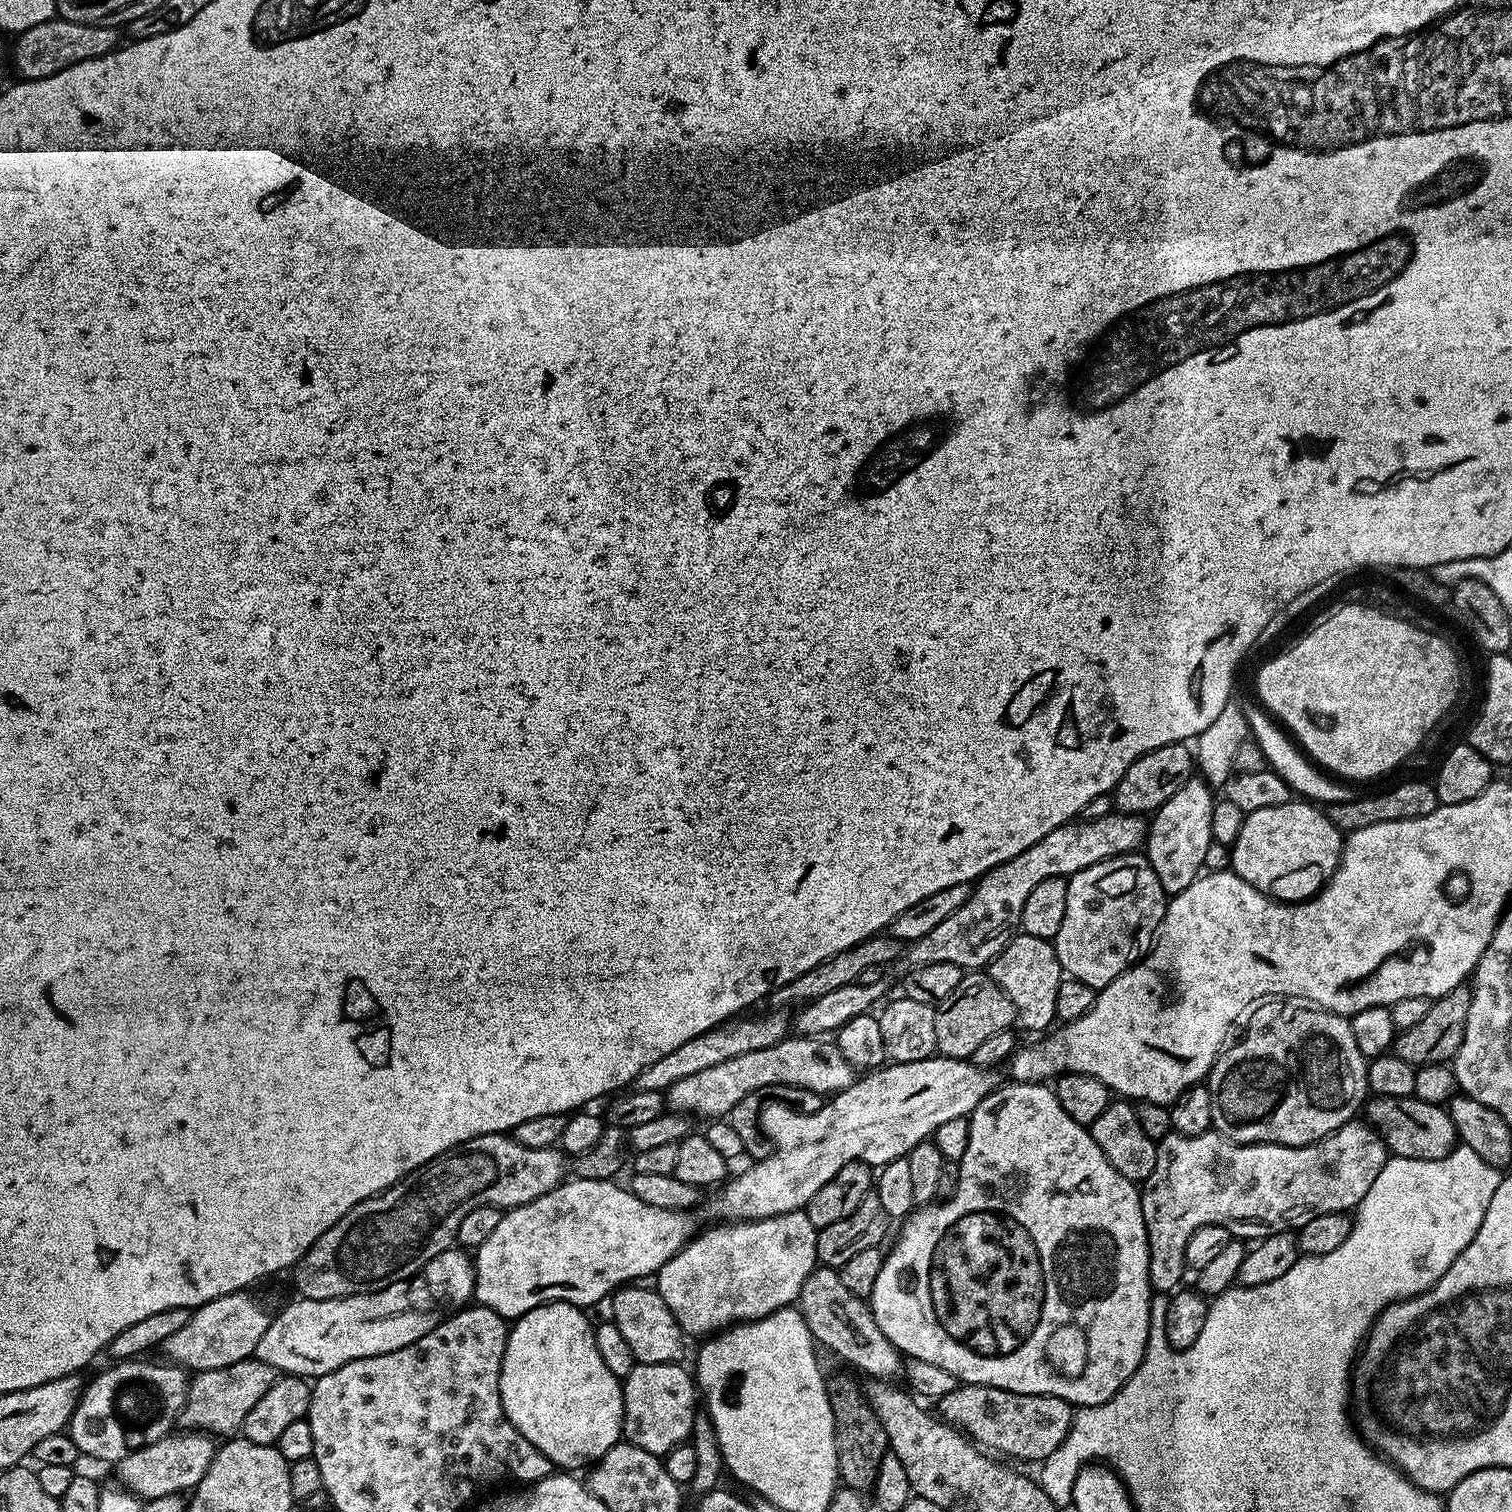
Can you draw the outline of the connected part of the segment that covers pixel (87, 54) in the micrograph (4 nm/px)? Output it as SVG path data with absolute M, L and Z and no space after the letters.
M53 18L38 26L30 26L30 30L15 37L16 53L12 56L12 64L20 80L50 78L78 62L102 58L107 52L115 52L121 43L120 32L121 29L116 26L107 28L101 24L75 24Z

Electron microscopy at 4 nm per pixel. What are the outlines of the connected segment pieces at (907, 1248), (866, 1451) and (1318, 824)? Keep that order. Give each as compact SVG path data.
M1007 1083L993 1088L968 1117L970 1142L966 1142L966 1154L958 1162L960 1177L952 1197L917 1207L903 1221L904 1229L896 1245L887 1249L882 1271L874 1282L870 1307L882 1334L886 1334L899 1352L913 1360L934 1362L934 1366L950 1370L957 1381L985 1384L1027 1396L1057 1396L1073 1406L1089 1408L1105 1404L1138 1370L1150 1334L1153 1291L1148 1273L1148 1235L1142 1218L1140 1192L1133 1181L1110 1166L1106 1154L1098 1150L1098 1142L1094 1142L1091 1131L1074 1122L1074 1118L1062 1110L1062 1102L1058 1102L1055 1091L1047 1083Z
M829 1375L826 1383L830 1410L834 1414L834 1438L840 1484L862 1494L867 1493L874 1486L874 1478L878 1478L878 1462L882 1462L884 1455L890 1451L886 1430L882 1422L878 1422L878 1416L864 1397L863 1387L859 1383L856 1385L854 1377Z
M1296 798L1291 804L1266 806L1266 810L1254 810L1245 815L1242 831L1230 846L1230 868L1246 882L1250 882L1250 886L1257 888L1262 895L1271 896L1273 900L1309 900L1336 873L1340 856L1344 852L1344 842L1345 837L1336 829L1334 822L1330 822L1330 818L1315 803Z

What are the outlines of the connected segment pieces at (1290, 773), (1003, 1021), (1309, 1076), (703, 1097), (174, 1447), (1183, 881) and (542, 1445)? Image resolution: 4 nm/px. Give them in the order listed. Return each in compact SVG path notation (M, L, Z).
M1257 702L1241 703L1242 712L1247 720L1249 733L1262 748L1269 767L1279 774L1292 790L1301 797L1318 804L1337 804L1339 801L1355 799L1356 792L1345 783L1336 781L1327 773L1320 771L1305 753L1291 740L1291 737L1275 722L1275 719Z
M984 970L965 971L962 982L954 986L954 991L943 1002L935 1005L935 1010L936 1052L955 1060L968 1060L980 1043L987 1042L994 1034L1009 1031L1017 1023L1014 1002L1006 998Z
M1272 998L1261 1003L1247 1017L1247 1020L1248 1029L1244 1032L1245 1040L1238 1041L1233 1048L1232 1045L1225 1047L1216 1060L1216 1065L1212 1067L1211 1072L1206 1077L1210 1098L1212 1099L1212 1128L1215 1131L1219 1132L1225 1140L1233 1140L1235 1144L1281 1144L1291 1148L1301 1148L1307 1144L1316 1144L1319 1140L1325 1140L1331 1132L1337 1132L1349 1120L1357 1119L1359 1112L1356 1111L1359 1108L1361 1111L1365 1107L1370 1096L1368 1091L1368 1066L1366 1058L1358 1050L1358 1042L1354 1042L1352 1025L1345 1017L1333 1012L1325 1012L1323 1008L1297 1006L1284 998Z
M792 1034L774 1046L766 1046L766 1050L729 1058L727 1062L718 1062L718 1066L709 1066L698 1074L679 1079L668 1087L666 1104L671 1111L684 1112L693 1118L724 1118L738 1102L742 1102L742 1098L746 1098L746 1094L754 1094L766 1086L814 1090L819 1096L828 1098L849 1088L857 1078L857 1069L842 1058L842 1050L838 1050L831 1039Z
M199 1430L172 1432L117 1461L119 1483L143 1501L187 1493L205 1476L216 1449L215 1439Z
M1193 778L1184 783L1182 790L1166 798L1147 825L1146 855L1150 866L1154 866L1154 874L1158 874L1158 882L1162 882L1162 890L1169 897L1186 890L1186 886L1205 871L1206 850L1213 842L1210 814L1214 814L1214 789L1205 779Z
M556 1300L552 1304L540 1304L526 1314L515 1317L514 1323L508 1329L508 1341L506 1342L506 1350L502 1358L502 1370L500 1371L500 1397L506 1418L553 1466L560 1470L576 1470L572 1468L584 1467L584 1469L587 1469L597 1460L601 1460L606 1454L606 1450L610 1450L616 1444L621 1443L624 1427L624 1389L621 1377L610 1374L606 1362L602 1362L602 1354L598 1354L598 1346L596 1345L596 1330L593 1321L588 1321L584 1317L584 1312L583 1307L567 1304L565 1300Z

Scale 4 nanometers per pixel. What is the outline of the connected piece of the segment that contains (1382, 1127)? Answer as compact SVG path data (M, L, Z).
M1378 1096L1367 1101L1367 1112L1367 1123L1379 1132L1392 1156L1437 1160L1446 1158L1446 1154L1450 1154L1458 1147L1454 1122L1450 1118L1447 1107L1415 1098L1399 1100Z

